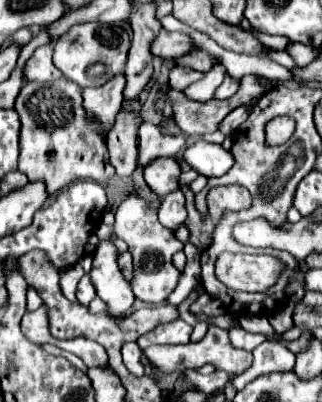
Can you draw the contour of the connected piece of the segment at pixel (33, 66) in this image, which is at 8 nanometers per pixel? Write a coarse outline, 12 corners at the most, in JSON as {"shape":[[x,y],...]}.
{"shape":[[50,46],[26,60],[24,82],[52,82],[62,72],[52,66]]}

